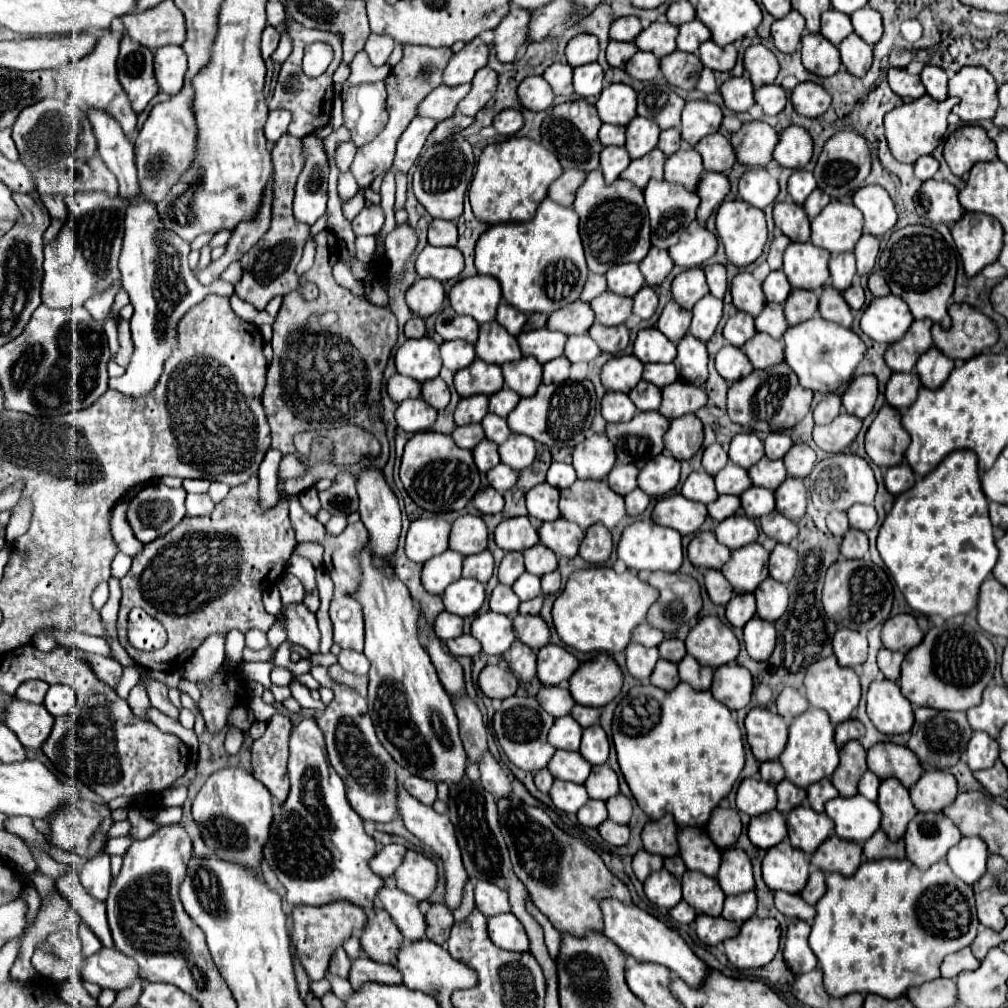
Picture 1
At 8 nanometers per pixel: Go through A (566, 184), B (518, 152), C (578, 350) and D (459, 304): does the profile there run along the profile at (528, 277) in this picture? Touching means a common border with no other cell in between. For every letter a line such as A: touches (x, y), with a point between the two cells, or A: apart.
A: touches (558, 202)
B: touches (517, 221)
C: apart
D: touches (497, 280)

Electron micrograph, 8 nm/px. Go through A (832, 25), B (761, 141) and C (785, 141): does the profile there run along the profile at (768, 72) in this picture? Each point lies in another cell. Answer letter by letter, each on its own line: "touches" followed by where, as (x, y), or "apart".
A: apart
B: apart
C: apart

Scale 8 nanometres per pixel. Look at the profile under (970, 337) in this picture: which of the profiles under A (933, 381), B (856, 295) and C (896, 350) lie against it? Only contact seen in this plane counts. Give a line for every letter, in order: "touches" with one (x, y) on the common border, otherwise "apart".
A: touches (943, 352)
B: apart
C: touches (931, 335)

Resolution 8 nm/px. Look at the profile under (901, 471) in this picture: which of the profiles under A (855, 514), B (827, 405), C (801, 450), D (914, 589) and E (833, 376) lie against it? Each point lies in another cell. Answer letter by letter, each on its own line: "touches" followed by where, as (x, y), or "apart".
A: apart
B: apart
C: apart
D: touches (908, 488)
E: apart

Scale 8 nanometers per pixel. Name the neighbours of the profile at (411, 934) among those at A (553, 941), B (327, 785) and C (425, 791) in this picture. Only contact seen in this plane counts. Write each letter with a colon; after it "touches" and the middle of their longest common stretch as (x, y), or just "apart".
A: apart
B: touches (377, 894)
C: apart

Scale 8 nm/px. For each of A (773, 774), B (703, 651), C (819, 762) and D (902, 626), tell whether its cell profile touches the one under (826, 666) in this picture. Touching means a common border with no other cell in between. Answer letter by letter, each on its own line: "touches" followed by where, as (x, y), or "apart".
A: apart
B: apart
C: touches (825, 712)
D: apart

